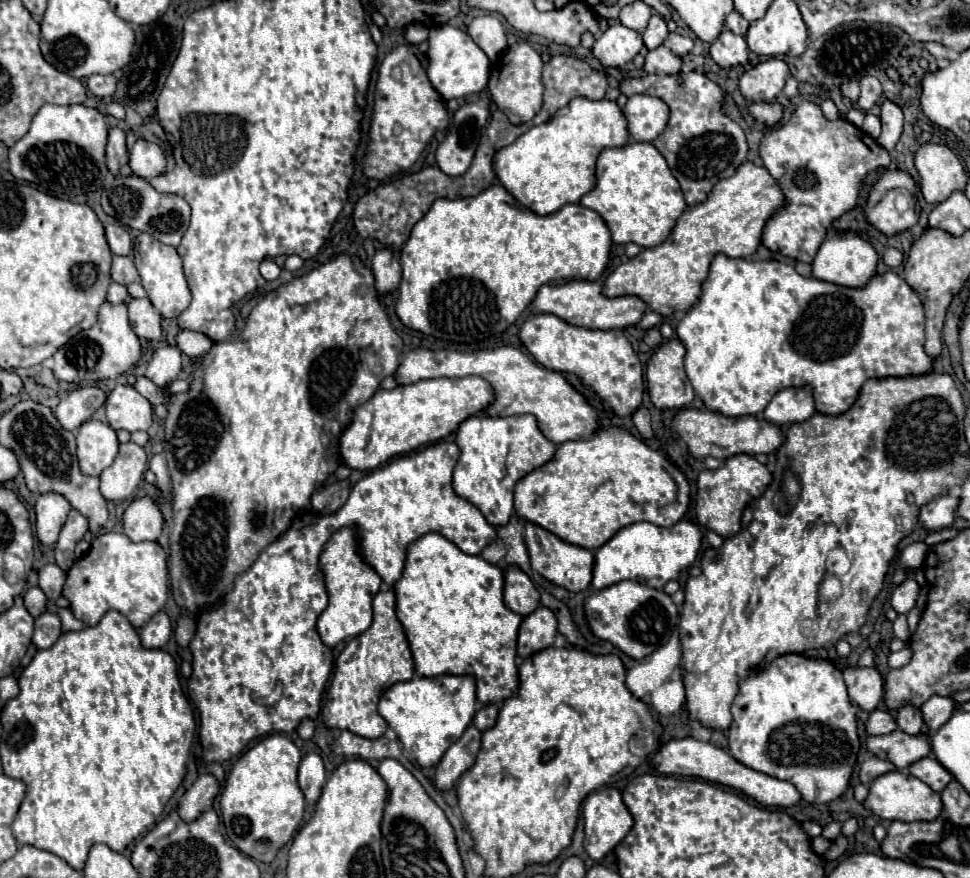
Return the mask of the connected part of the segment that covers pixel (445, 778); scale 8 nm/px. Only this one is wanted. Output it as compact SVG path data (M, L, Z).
M468 726L462 738L448 748L440 764L436 766L436 774L434 774L434 784L438 790L450 790L458 782L458 778L474 764L480 752L480 738L482 734L474 726Z

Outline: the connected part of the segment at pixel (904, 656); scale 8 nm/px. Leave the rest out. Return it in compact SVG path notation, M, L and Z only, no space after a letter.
M906 646L900 652L894 652L894 654L888 656L888 666L890 668L902 668L902 666L906 666L910 662L910 658L912 658L912 650Z

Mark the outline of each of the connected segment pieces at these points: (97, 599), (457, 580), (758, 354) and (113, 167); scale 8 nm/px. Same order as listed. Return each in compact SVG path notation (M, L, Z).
M106 532L92 540L92 548L74 566L68 570L68 578L62 594L70 600L70 610L78 620L86 626L96 626L100 618L108 610L122 612L134 628L142 628L156 612L160 612L168 600L168 568L166 568L166 552L158 542L132 542L126 534Z
M426 534L408 546L406 566L402 578L394 584L396 614L404 626L414 656L414 670L418 676L474 676L476 696L482 704L496 704L512 698L518 692L520 678L516 666L516 636L522 616L506 608L502 598L504 574L498 566L486 562L482 556L462 552L452 540L440 534Z
M718 254L712 260L712 268L710 268L710 274L708 274L708 278L702 286L702 296L700 296L698 304L692 306L692 310L680 320L680 324L676 328L676 334L682 340L682 344L686 346L684 368L686 368L688 380L690 380L696 396L710 410L716 410L724 416L748 416L748 414L760 416L776 392L780 392L784 388L790 388L790 386L804 386L804 384L810 384L812 390L814 390L816 410L822 412L822 414L836 416L836 414L846 412L856 402L856 396L858 396L862 384L870 378L922 376L922 374L928 374L928 372L934 370L934 358L924 352L924 308L922 308L922 302L920 302L918 294L894 272L872 276L872 280L864 288L844 288L844 286L838 286L838 284L822 282L818 278L804 278L788 262L780 262L780 260L754 262L754 260L728 258L724 254Z
M110 128L108 134L108 146L106 146L106 164L108 170L118 176L120 168L128 162L128 152L126 152L126 142L124 142L124 132L120 128Z

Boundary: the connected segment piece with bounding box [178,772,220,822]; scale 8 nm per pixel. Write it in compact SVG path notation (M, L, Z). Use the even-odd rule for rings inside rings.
M200 774L198 780L186 790L186 794L182 796L180 800L180 816L186 820L186 822L192 822L196 820L202 812L210 810L212 808L212 802L216 798L220 790L220 784L218 784L218 778L214 774Z

